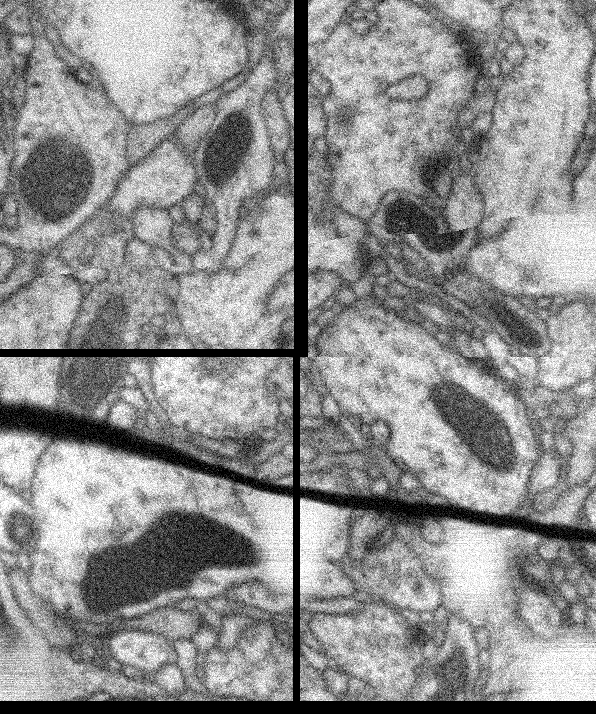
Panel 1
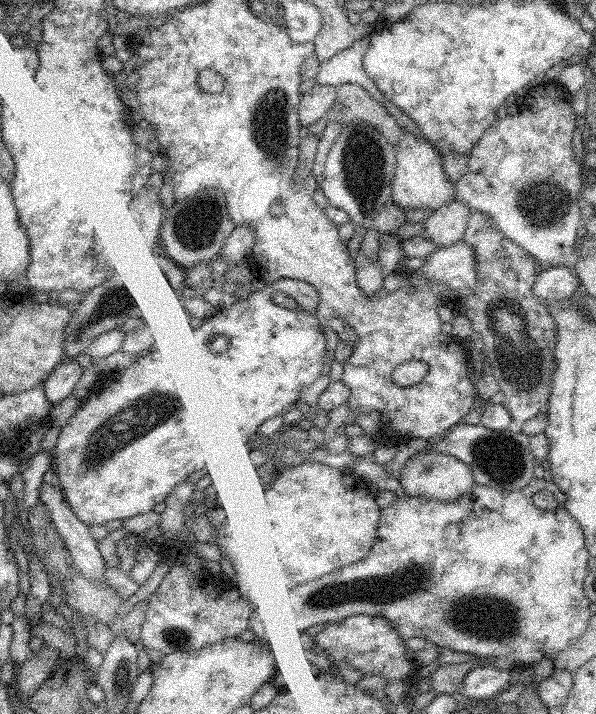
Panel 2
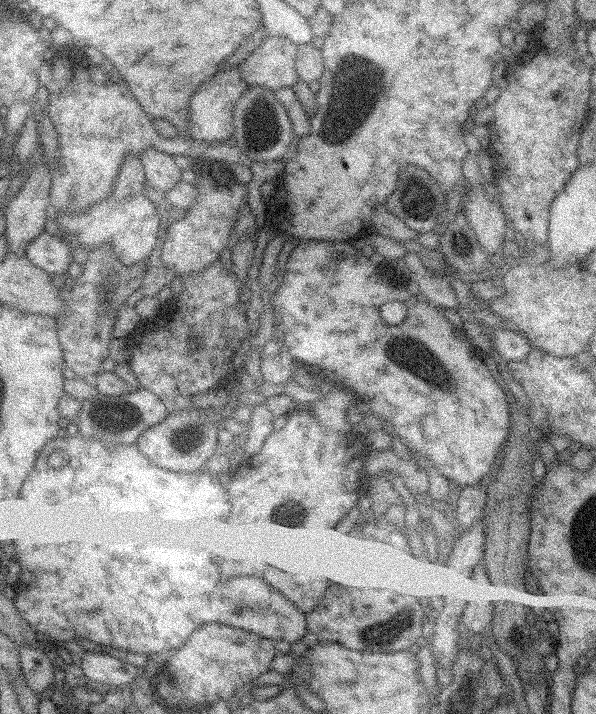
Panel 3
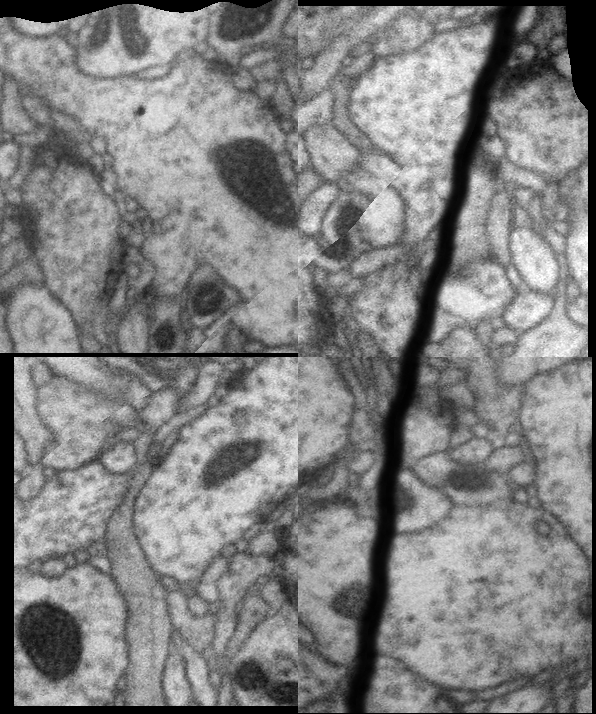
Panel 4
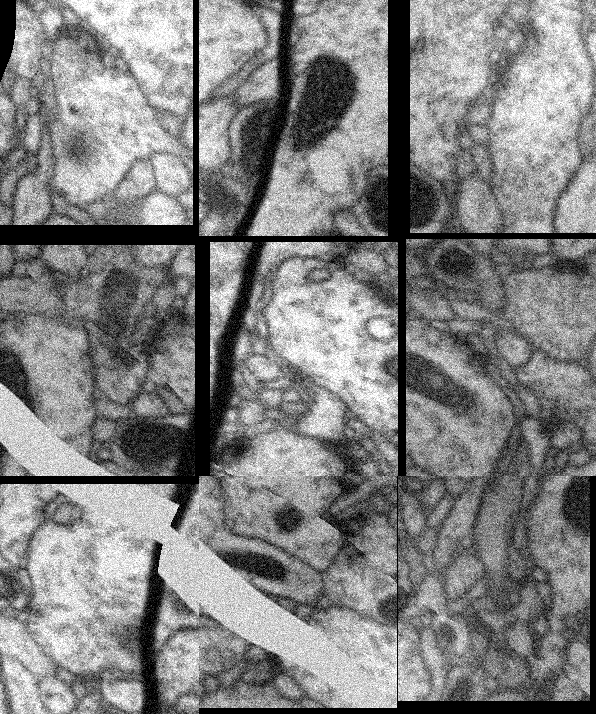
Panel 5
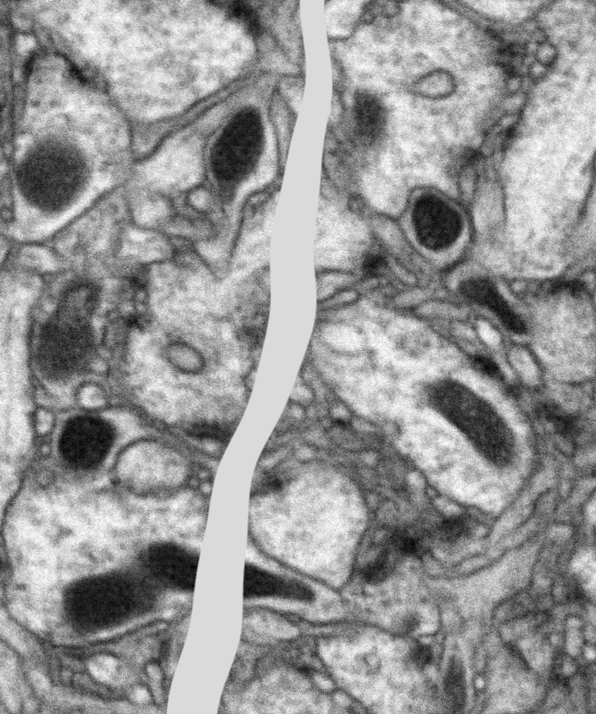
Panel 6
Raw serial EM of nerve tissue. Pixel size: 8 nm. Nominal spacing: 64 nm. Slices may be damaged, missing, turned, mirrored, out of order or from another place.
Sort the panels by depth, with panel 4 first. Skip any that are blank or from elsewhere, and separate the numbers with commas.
4, 3, 5, 2, 6, 1

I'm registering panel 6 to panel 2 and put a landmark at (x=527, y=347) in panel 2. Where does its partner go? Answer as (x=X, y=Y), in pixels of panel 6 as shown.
(x=57, y=324)

